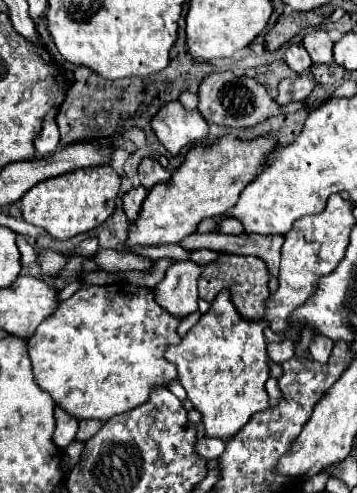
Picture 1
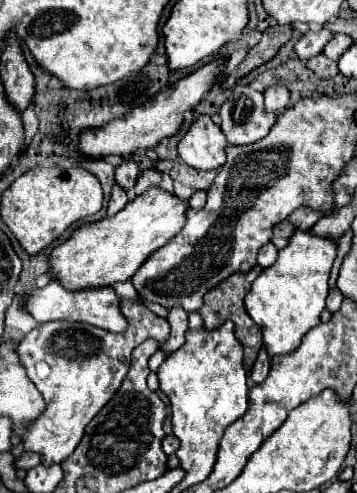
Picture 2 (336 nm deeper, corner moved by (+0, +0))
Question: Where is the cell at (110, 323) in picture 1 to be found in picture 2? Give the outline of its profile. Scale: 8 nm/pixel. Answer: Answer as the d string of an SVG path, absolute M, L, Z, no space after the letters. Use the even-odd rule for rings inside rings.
M132 304L132 322L122 334L98 330L96 326L86 326L82 322L46 322L30 330L18 344L18 356L28 378L44 396L46 408L20 436L24 450L40 454L42 466L66 460L82 440L86 424L120 388L128 374L132 350L146 338L164 342L168 334L168 320L140 304Z

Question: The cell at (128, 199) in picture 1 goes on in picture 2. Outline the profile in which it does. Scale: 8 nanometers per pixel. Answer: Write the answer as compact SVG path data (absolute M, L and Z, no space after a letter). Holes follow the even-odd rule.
M126 158L118 168L116 168L116 182L124 188L124 190L132 190L138 178L138 164L132 158Z

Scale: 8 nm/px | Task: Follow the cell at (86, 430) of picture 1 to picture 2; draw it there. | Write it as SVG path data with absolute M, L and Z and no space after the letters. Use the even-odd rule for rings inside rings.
M24 452L20 458L14 458L12 464L14 464L16 470L30 470L30 468L40 464L40 456L32 454L32 452Z

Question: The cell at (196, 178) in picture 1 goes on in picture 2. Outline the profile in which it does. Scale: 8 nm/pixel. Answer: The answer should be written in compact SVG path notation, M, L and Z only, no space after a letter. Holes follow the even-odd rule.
M160 188L146 190L114 216L76 228L64 244L50 252L48 270L70 292L126 282L152 252L168 244L184 228L186 210L188 206L178 196Z

